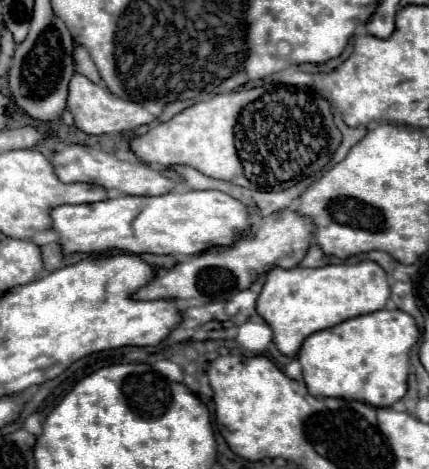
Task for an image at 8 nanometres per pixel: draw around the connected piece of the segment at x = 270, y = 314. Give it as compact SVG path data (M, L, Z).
M362 261L356 265L326 265L318 269L274 267L266 275L256 311L270 325L278 351L286 357L296 357L302 341L308 335L334 327L350 317L380 311L386 307L388 297L388 277L384 269L372 261Z

